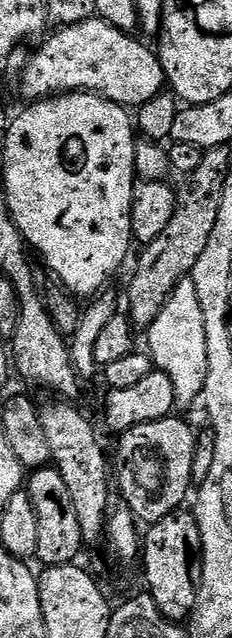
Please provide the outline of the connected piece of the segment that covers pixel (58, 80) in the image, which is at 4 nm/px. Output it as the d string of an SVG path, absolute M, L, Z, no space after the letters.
M92 17L83 23L73 23L56 31L59 32L44 41L43 48L28 61L27 68L23 71L23 91L28 95L28 100L38 101L72 91L86 91L113 101L119 107L137 109L145 105L145 101L153 101L153 97L164 90L161 61L152 48L150 51L142 43L142 38L134 39L134 34L117 29L98 17Z

